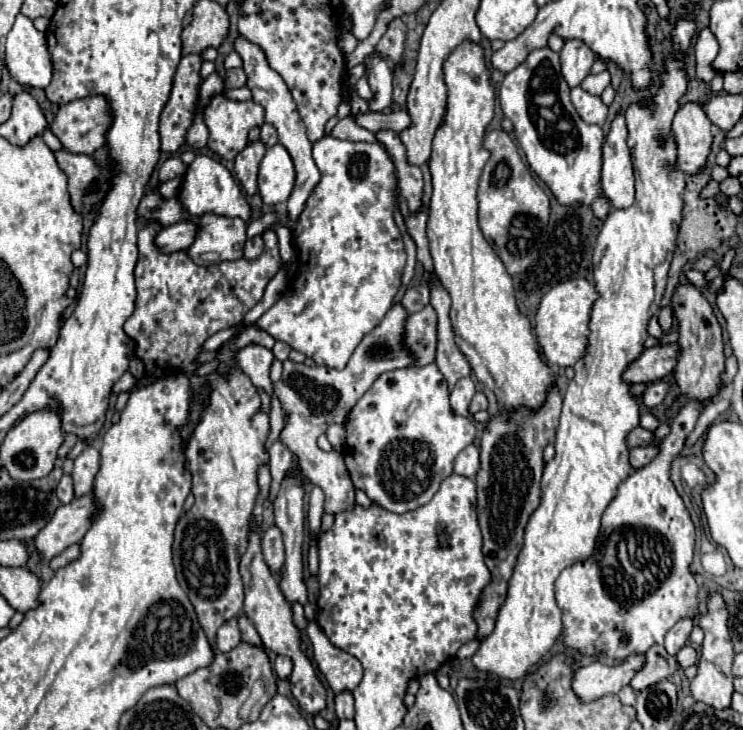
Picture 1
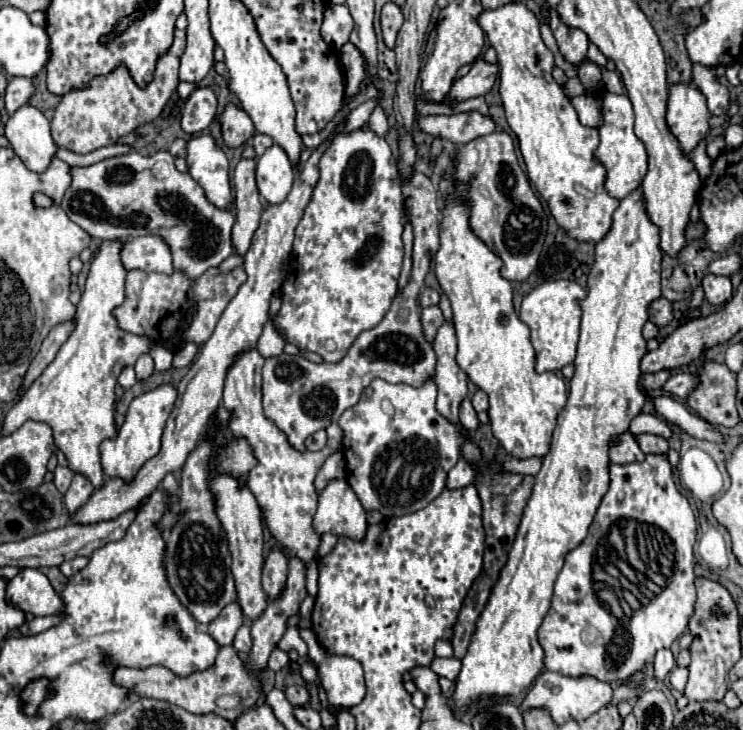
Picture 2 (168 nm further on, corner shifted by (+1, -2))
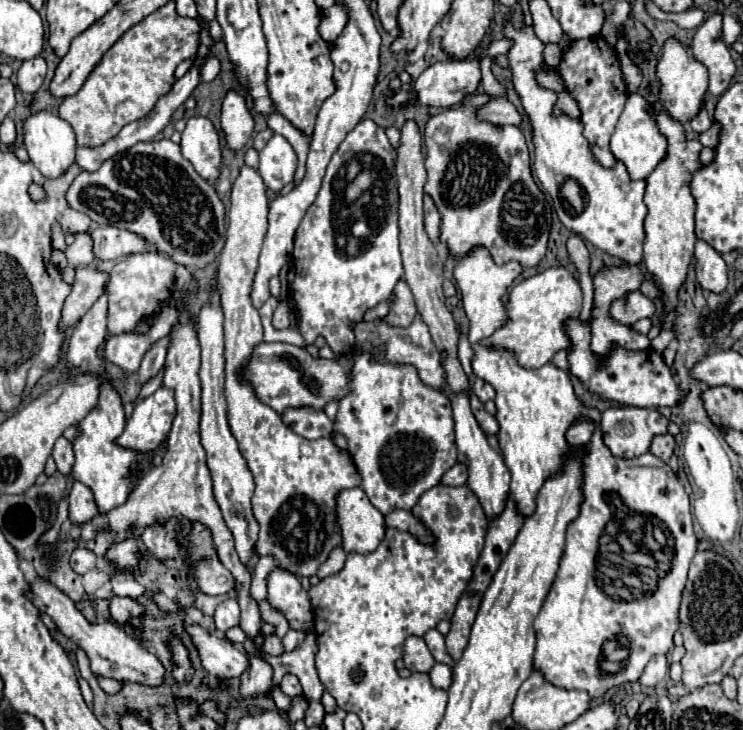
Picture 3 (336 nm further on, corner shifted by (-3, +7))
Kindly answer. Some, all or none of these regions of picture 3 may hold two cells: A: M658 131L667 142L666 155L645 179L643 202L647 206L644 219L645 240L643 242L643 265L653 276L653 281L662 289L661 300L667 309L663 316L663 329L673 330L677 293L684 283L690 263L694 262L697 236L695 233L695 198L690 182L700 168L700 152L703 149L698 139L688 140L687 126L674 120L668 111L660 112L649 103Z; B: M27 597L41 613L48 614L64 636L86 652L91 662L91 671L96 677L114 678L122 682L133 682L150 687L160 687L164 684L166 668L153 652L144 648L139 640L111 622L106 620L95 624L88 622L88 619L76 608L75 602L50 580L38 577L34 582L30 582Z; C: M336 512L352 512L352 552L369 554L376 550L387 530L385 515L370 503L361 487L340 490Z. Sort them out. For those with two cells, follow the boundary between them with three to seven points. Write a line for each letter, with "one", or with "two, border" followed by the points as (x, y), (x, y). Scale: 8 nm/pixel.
A: one
B: one
C: one

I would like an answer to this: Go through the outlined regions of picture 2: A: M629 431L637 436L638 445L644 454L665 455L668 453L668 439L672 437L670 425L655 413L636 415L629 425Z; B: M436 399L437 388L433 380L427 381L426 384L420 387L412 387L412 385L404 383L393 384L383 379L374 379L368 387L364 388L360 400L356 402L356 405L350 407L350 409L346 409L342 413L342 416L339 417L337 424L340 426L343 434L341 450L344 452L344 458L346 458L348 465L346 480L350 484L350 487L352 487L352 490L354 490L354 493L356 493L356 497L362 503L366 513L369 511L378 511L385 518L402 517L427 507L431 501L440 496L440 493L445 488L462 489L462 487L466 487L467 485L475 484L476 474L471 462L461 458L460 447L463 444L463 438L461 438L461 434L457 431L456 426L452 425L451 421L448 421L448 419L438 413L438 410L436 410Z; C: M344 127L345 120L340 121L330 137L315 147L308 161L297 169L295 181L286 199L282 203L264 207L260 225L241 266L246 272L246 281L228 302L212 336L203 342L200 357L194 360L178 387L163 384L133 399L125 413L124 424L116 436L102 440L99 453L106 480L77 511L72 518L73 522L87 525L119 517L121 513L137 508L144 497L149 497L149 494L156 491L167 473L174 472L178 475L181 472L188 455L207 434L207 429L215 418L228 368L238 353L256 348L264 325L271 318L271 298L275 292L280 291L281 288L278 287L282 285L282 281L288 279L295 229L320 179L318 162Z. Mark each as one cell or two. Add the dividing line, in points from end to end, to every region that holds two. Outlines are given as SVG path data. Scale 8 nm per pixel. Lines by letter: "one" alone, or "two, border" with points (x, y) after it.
A: two, border (636, 435), (650, 432), (667, 439)
B: two, border (461, 458), (447, 472), (445, 478), (446, 487)
C: two, border (177, 387), (176, 398), (160, 437), (159, 450), (131, 479), (106, 477)

